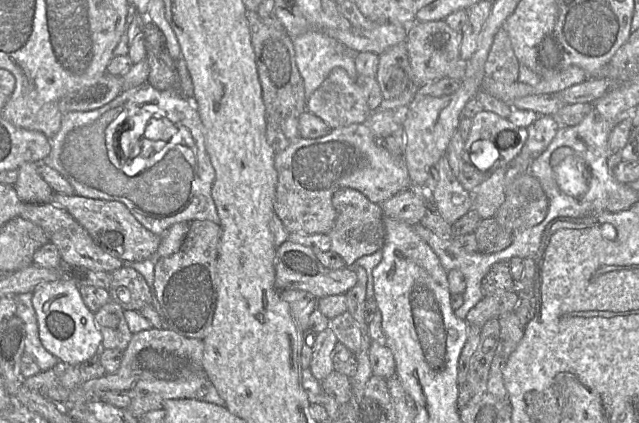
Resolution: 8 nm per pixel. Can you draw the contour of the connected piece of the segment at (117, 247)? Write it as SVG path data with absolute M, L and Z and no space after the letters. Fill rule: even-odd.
M54 193L51 203L66 210L88 232L92 240L104 252L124 263L139 262L154 258L162 236L146 229L119 201L91 199L79 195Z

